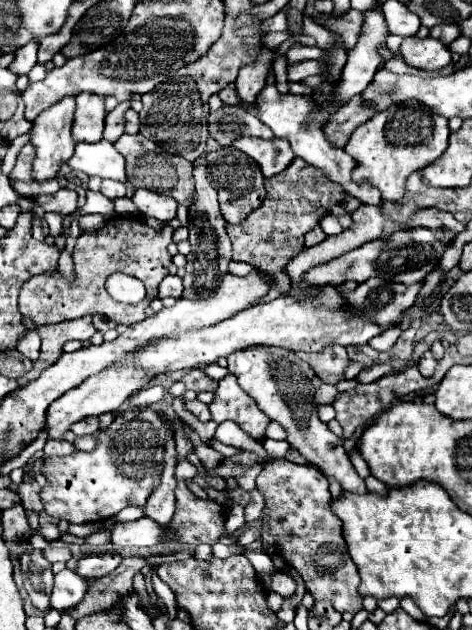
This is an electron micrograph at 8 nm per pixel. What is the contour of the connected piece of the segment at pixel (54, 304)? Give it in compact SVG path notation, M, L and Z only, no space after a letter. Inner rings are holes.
M123 216L111 218L101 230L81 232L81 236L77 238L77 244L73 248L75 280L73 282L65 280L65 276L59 272L59 268L55 268L49 274L27 280L19 294L19 310L23 314L27 314L27 306L33 308L31 310L33 314L27 314L27 316L35 324L65 322L65 320L81 318L87 314L103 314L105 318L115 320L117 324L129 324L129 316L131 316L131 324L139 322L145 318L145 308L149 306L149 302L157 296L159 282L167 276L167 266L171 264L171 254L167 254L167 246L171 242L171 236L173 236L171 226L155 230L155 228L147 226L147 222L143 218L123 218ZM113 272L125 272L125 274L135 276L141 282L145 282L147 298L137 306L127 306L127 304L115 302L103 288L107 276L111 276ZM47 284L53 284L59 288L45 288ZM129 308L131 308L131 314L129 314Z

